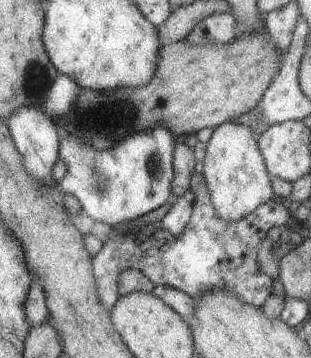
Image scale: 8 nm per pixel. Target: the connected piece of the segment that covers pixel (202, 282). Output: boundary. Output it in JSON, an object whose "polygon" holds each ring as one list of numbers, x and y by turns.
{"polygon":[[196,171,190,178,189,194,194,198,192,216,180,236,174,236,166,228,156,225,156,231,142,243,134,240,132,232,112,232,104,241,101,250,92,259,92,264,98,298,107,310,111,311,120,297,116,288,118,277,124,270,130,269,140,270,150,278,152,284,170,286,194,298,212,288,230,288,230,292,240,296,244,302,261,308,272,295,273,279,260,270,256,252,260,242,267,238,271,230,285,228,292,215,290,207,285,202,270,200,240,220,226,222,218,218,212,206,206,178]]}

